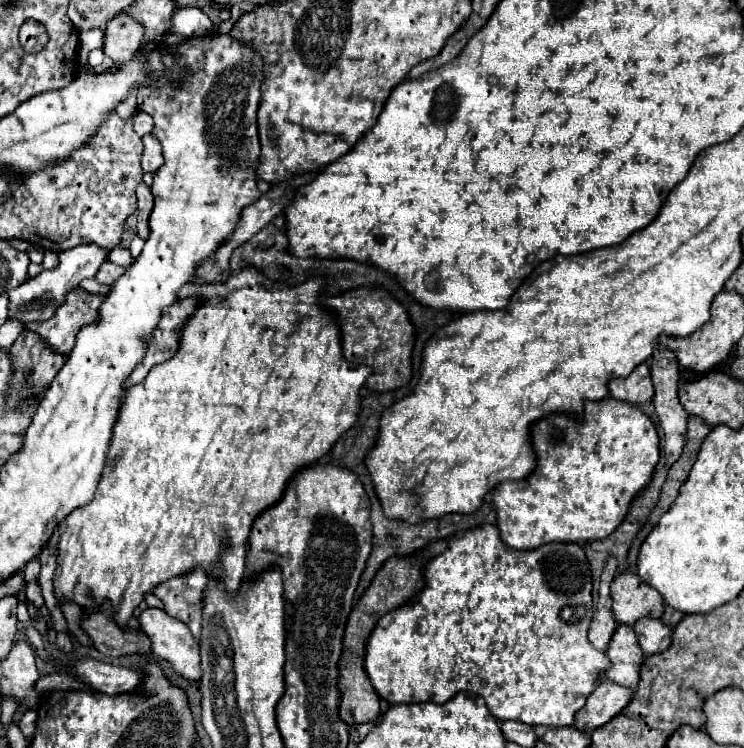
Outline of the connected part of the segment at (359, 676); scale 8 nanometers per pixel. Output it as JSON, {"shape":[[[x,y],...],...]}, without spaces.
{"shape":[[[394,557],[388,559],[380,571],[376,573],[376,577],[372,579],[370,587],[364,591],[364,595],[358,599],[358,603],[354,605],[348,623],[346,623],[346,631],[344,631],[344,649],[338,661],[338,671],[340,671],[340,679],[338,679],[338,689],[340,689],[340,719],[348,725],[348,727],[356,727],[368,721],[376,721],[380,717],[380,697],[374,691],[370,679],[364,673],[364,647],[368,641],[368,635],[372,633],[372,629],[376,627],[378,619],[382,615],[386,615],[388,611],[400,607],[404,601],[408,601],[420,587],[424,585],[422,581],[422,563],[418,561],[408,561],[406,557]]]}

